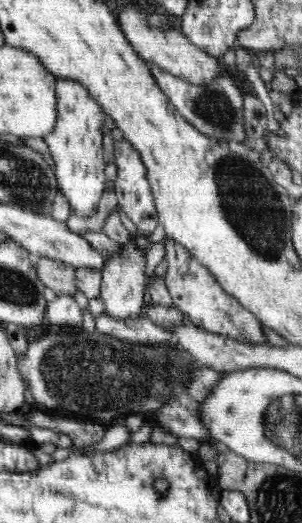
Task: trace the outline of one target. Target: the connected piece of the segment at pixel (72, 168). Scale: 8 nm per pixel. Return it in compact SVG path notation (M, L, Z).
M64 78L56 80L55 85L56 124L43 139L54 159L57 188L68 199L71 213L85 218L94 216L100 207L98 201L105 191L107 180L104 176L107 165L102 155L102 128L106 113L84 85Z

